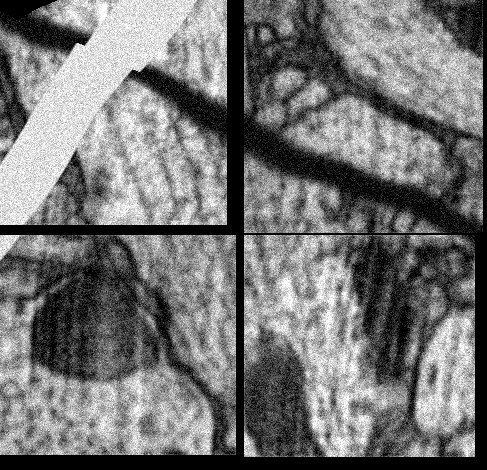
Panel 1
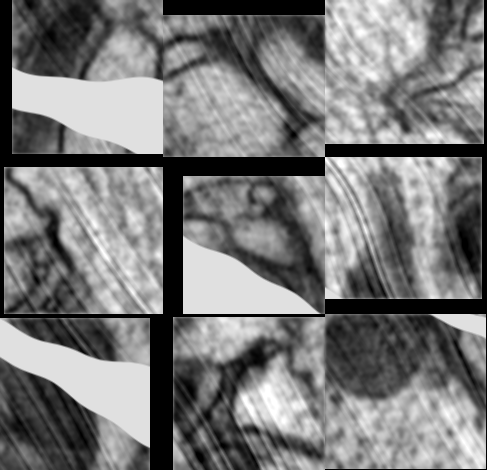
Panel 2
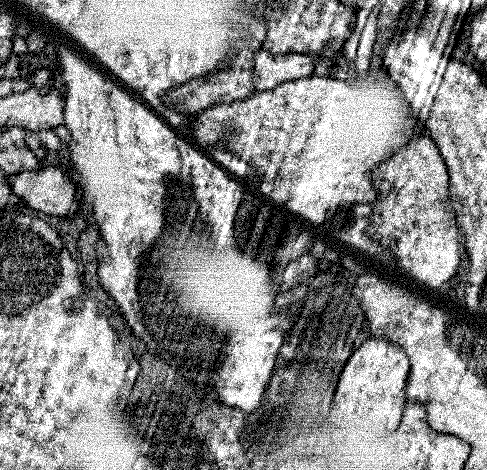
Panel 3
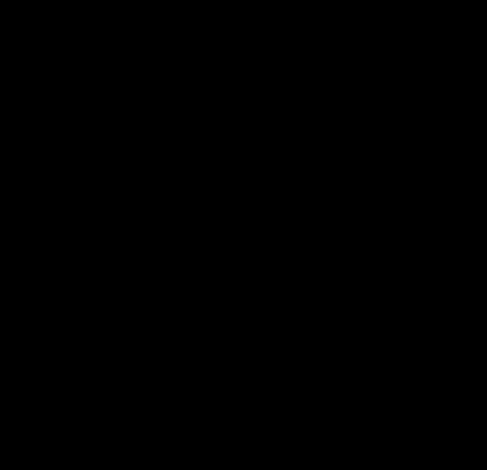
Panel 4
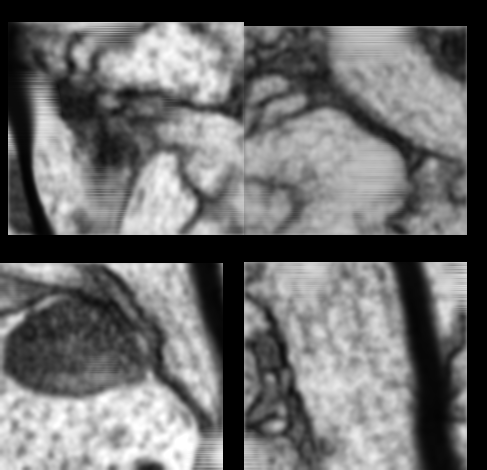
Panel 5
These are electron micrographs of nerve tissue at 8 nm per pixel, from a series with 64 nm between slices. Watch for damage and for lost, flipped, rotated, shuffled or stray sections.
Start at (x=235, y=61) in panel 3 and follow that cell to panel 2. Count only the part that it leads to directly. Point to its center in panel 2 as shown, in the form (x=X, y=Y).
(x=453, y=39)

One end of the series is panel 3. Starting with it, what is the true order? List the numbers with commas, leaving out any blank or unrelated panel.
3, 2, 5, 1

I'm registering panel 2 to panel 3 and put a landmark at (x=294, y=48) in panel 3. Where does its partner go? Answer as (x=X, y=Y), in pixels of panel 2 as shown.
(x=183, y=33)

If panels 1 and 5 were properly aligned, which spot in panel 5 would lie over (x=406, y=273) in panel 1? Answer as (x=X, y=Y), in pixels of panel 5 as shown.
(x=109, y=110)

